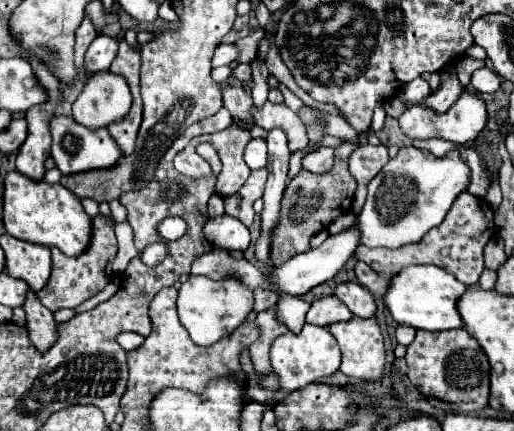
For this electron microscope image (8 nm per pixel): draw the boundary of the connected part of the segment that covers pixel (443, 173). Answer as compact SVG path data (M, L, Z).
M413 146L401 148L399 154L381 168L375 180L369 182L367 202L357 218L357 230L361 232L359 244L369 248L401 248L419 242L431 228L443 222L455 198L469 188L469 178L471 170L457 148L441 158Z

